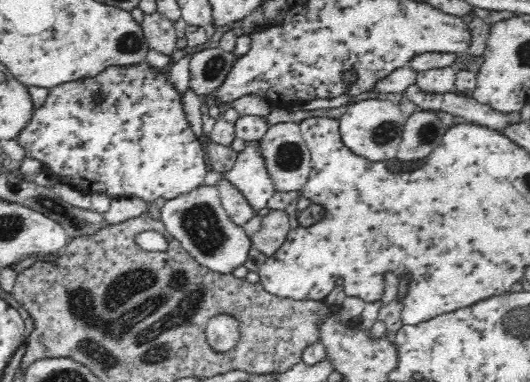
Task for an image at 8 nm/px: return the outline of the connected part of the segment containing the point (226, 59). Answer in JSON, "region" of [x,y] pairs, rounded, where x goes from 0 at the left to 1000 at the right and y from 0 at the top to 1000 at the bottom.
{"region":[[[415,120],[366,136],[357,168],[360,238],[375,257],[404,246],[423,220],[445,154]]]}

